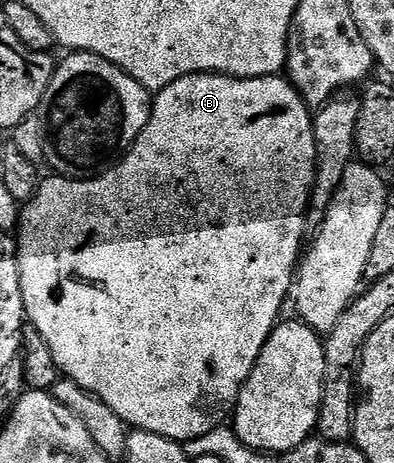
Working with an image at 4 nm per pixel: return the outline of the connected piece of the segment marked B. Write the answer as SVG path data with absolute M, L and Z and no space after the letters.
M196 71L196 72L194 72L194 73L189 73L189 74L187 74L187 76L185 76L185 77L179 77L179 78L178 78L178 79L176 79L176 81L174 81L174 82L173 82L173 83L169 83L169 84L168 84L168 85L166 85L166 86L165 86L165 87L164 87L164 89L161 89L161 90L158 90L158 92L156 92L156 93L155 93L155 94L154 94L154 97L153 97L153 104L152 104L152 105L151 105L151 106L150 106L150 109L149 109L149 112L148 112L148 114L147 114L147 116L146 116L146 118L145 118L145 120L144 120L144 121L143 121L143 122L142 122L142 125L143 125L143 124L144 124L144 125L143 125L143 130L141 130L141 129L142 129L142 125L141 125L141 128L140 128L140 129L139 129L139 130L138 130L138 132L136 132L136 133L135 133L135 134L134 134L134 136L135 136L135 135L136 135L136 137L135 137L135 142L133 142L133 143L132 143L132 145L131 145L131 146L129 146L129 145L130 145L130 144L128 144L128 145L127 145L127 146L126 146L126 149L127 149L127 148L128 148L128 149L127 149L127 154L125 154L125 155L124 155L124 157L123 157L123 158L121 158L121 159L120 159L120 161L119 161L119 162L117 162L117 163L116 163L116 165L115 165L115 166L113 166L113 167L112 167L112 169L107 169L107 170L105 170L105 171L104 171L104 173L99 173L99 174L97 174L97 175L96 175L96 177L51 177L51 178L49 178L49 179L48 179L48 181L47 181L47 178L46 178L46 179L43 179L43 180L40 180L40 182L39 182L39 184L38 184L38 186L37 186L37 188L36 188L36 190L35 190L35 192L34 192L34 193L32 193L32 195L31 195L31 199L30 199L30 201L28 201L28 202L26 202L26 204L24 204L24 205L23 205L23 206L22 206L22 209L21 209L21 216L20 216L20 217L19 217L19 218L18 218L18 221L17 221L17 252L18 252L18 255L19 255L19 278L20 278L20 279L21 279L21 295L22 295L22 296L23 296L23 308L24 308L24 310L25 310L25 317L26 317L26 320L27 320L27 321L28 321L28 322L30 322L30 324L33 324L33 325L35 325L35 326L36 326L36 327L37 327L37 331L41 331L41 335L42 335L42 336L43 336L43 338L44 338L44 339L45 339L45 343L46 343L46 344L47 344L47 345L48 345L48 347L49 347L49 348L50 348L50 349L51 349L51 354L52 354L52 355L53 355L53 359L54 359L54 360L55 360L55 364L56 364L56 366L58 366L58 368L59 368L59 369L60 369L60 370L62 370L62 372L63 372L63 369L64 369L64 371L65 371L65 372L67 372L67 373L68 373L68 375L69 375L69 376L71 376L71 377L72 377L72 379L73 379L73 380L75 380L75 381L76 381L76 383L77 383L77 384L79 384L79 385L81 385L81 386L82 386L82 387L83 387L83 388L85 388L85 389L89 389L89 390L90 390L90 391L91 391L91 392L93 392L93 393L97 393L97 394L93 394L93 395L96 395L96 396L97 396L97 397L98 397L98 398L99 398L99 399L100 399L100 400L102 400L102 401L104 401L104 402L105 402L105 403L106 403L106 404L107 404L107 405L108 405L108 406L109 406L109 407L111 407L111 408L112 408L112 409L113 409L113 411L115 411L115 412L116 412L116 413L117 413L117 415L119 415L119 416L120 416L120 418L121 418L121 419L122 419L122 420L123 420L123 422L126 422L126 424L127 424L127 425L128 425L128 426L131 426L131 427L134 427L134 428L135 428L135 429L148 429L148 430L150 430L150 431L151 431L151 432L157 432L157 433L159 433L159 434L161 434L161 436L167 436L167 437L171 437L171 438L172 438L172 440L174 440L174 441L178 441L178 442L180 442L180 443L184 443L184 442L186 442L186 441L189 441L189 440L193 440L193 439L195 439L195 438L197 438L197 437L199 437L199 436L205 436L205 434L207 434L207 433L213 433L213 432L215 432L215 429L216 429L216 428L218 428L218 427L219 427L219 426L222 426L222 425L223 425L223 424L224 424L224 422L226 422L226 421L227 421L227 420L228 420L228 417L229 417L229 414L230 414L230 413L231 413L231 412L232 412L232 410L234 410L234 407L235 407L235 405L236 405L236 403L238 403L238 402L239 402L239 392L240 392L240 391L241 391L241 390L242 390L242 389L243 389L243 385L244 385L244 383L245 383L245 382L247 382L247 380L248 380L248 379L249 379L249 375L250 375L250 374L251 374L251 372L252 372L252 371L253 371L253 367L254 367L254 366L255 366L255 364L256 364L256 363L257 363L257 359L258 359L258 358L259 358L259 356L260 356L260 355L261 355L261 351L262 351L262 350L263 350L263 348L264 348L264 347L265 347L265 343L266 343L266 342L267 342L267 340L268 340L268 339L269 339L269 335L270 335L270 334L271 334L271 332L272 332L272 331L274 331L274 329L275 329L275 327L276 327L276 324L277 324L277 322L278 322L278 321L279 321L279 320L280 320L280 317L281 317L281 314L279 314L279 312L281 312L281 311L282 311L282 309L283 309L283 304L285 304L285 303L286 303L286 301L287 301L287 304L288 304L288 301L289 301L289 294L290 294L290 293L291 293L291 292L292 292L292 289L293 289L293 286L294 286L294 284L295 284L295 278L296 278L296 276L297 276L297 266L298 266L298 265L299 265L299 264L300 264L300 261L301 261L301 254L302 254L302 253L303 253L303 252L304 252L304 249L305 249L305 241L304 241L304 245L303 245L303 236L305 236L305 235L306 235L306 233L307 233L307 213L308 213L308 214L309 214L309 206L310 206L310 203L311 203L311 189L312 189L312 188L313 188L313 187L314 187L314 181L315 181L315 172L316 172L316 165L317 165L317 164L318 164L318 162L319 162L319 157L318 157L318 147L317 147L317 143L316 143L316 142L315 142L315 139L314 139L314 123L313 123L313 113L312 113L312 110L311 110L311 111L309 111L309 110L307 110L307 108L309 108L309 105L308 105L308 102L307 102L307 101L306 101L306 100L305 100L305 98L304 98L304 96L303 96L303 94L302 94L302 93L300 93L300 92L299 92L299 90L298 90L298 88L296 88L296 86L295 86L295 85L294 85L294 84L292 84L292 82L291 82L291 81L290 81L290 80L288 80L288 78L287 78L287 77L286 77L286 76L283 76L283 75L272 75L272 76L269 76L269 77L232 77L232 76L231 76L231 74L230 74L230 73L216 73L216 72L214 72L214 71Z

